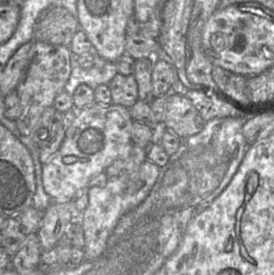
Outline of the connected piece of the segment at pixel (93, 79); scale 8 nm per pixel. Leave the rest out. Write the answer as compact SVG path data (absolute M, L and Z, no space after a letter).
M93 55L93 58L95 64L91 68L80 66L75 57L72 59L72 71L64 92L73 95L80 85L87 85L93 89L99 85L108 85L118 73L116 63L108 62L98 55Z

